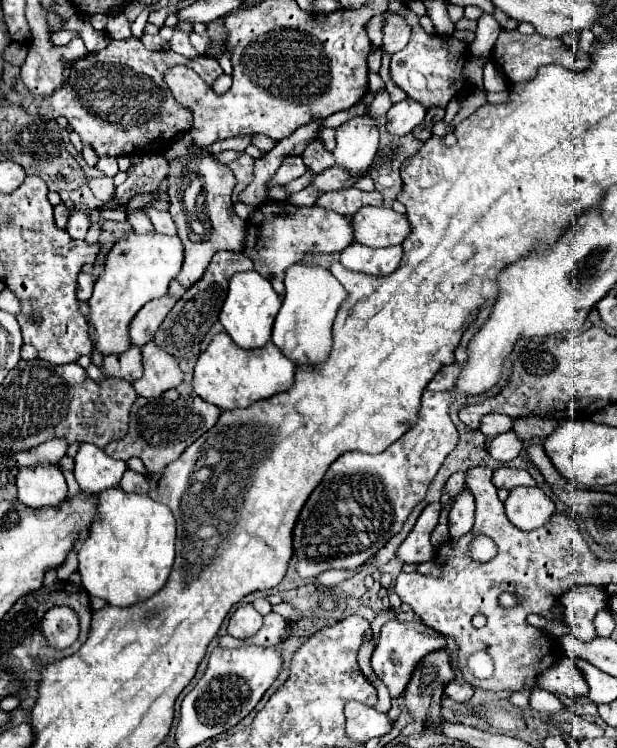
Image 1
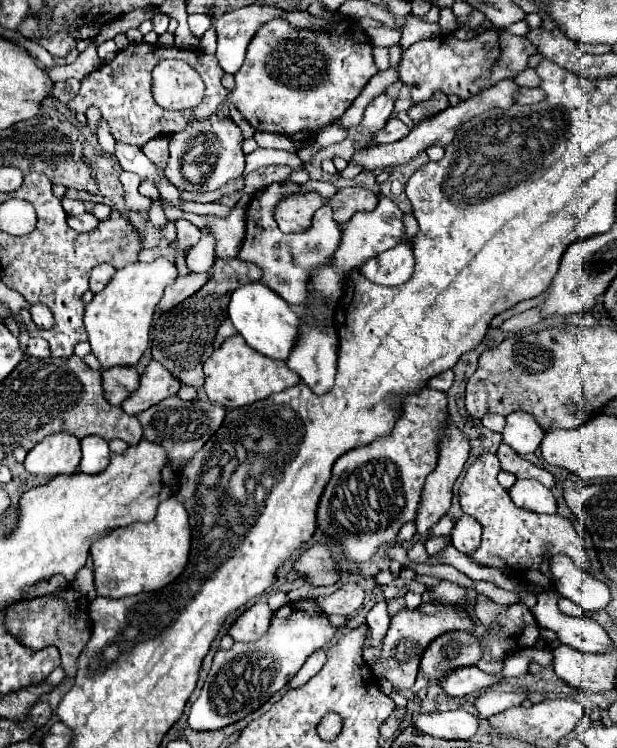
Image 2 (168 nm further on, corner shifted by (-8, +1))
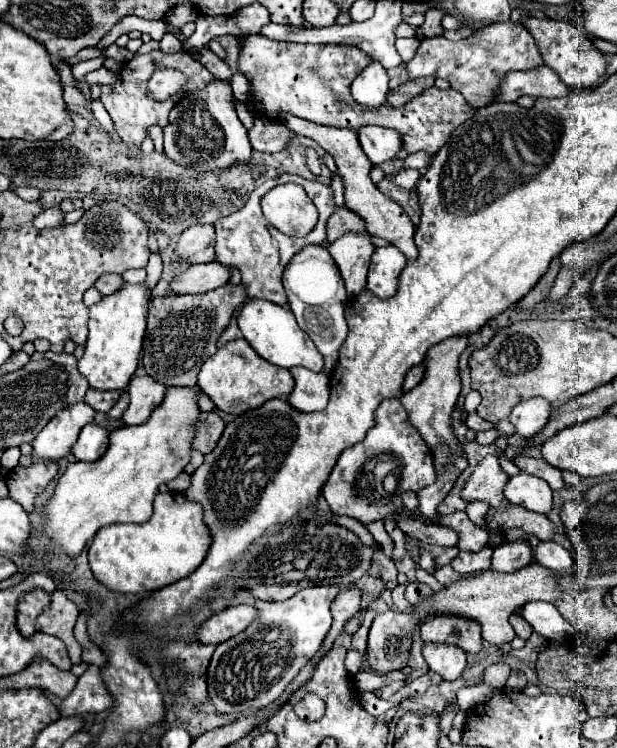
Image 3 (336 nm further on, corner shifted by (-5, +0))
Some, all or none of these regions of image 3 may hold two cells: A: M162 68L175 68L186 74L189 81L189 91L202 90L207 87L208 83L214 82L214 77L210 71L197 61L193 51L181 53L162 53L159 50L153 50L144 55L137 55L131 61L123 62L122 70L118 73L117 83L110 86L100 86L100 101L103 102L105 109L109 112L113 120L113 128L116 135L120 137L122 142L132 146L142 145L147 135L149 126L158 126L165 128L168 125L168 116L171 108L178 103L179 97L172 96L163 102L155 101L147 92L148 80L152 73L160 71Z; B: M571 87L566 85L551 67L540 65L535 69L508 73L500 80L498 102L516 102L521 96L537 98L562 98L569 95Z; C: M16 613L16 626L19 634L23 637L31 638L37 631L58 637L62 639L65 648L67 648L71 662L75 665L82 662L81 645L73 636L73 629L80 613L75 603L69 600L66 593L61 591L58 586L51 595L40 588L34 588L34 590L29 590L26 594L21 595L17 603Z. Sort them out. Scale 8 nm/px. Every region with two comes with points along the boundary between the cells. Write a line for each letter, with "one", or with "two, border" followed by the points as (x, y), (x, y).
A: one
B: one
C: two, border (50, 595), (48, 603), (35, 620), (36, 631)

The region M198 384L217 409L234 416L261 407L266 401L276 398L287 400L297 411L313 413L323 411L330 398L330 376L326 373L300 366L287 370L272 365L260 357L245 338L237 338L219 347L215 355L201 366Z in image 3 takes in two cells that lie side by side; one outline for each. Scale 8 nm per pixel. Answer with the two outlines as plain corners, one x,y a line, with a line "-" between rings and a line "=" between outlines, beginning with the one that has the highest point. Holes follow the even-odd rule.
237,338
219,347
215,355
203,363
198,374
198,384
217,409
238,416
261,407
271,399
287,400
293,391
294,379
290,370
265,361
245,338
=
292,367
294,388
287,401
302,413
323,411
330,398
330,376
305,367

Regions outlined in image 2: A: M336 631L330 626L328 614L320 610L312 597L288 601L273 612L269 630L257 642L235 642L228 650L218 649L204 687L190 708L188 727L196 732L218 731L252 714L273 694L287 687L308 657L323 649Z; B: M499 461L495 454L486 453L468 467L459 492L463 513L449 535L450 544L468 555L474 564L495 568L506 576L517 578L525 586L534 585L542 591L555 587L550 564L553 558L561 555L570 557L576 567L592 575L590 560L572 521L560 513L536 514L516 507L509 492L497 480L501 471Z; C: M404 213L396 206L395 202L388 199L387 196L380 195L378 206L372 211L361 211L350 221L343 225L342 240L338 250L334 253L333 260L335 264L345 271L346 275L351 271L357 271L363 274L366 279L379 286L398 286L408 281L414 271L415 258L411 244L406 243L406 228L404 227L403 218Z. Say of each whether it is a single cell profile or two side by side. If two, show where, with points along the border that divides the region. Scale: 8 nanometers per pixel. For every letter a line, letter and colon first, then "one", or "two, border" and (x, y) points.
A: one
B: two, border (463, 513), (467, 512), (472, 515), (482, 528), (478, 547), (468, 555)
C: two, border (405, 242), (398, 243), (370, 257), (358, 269)

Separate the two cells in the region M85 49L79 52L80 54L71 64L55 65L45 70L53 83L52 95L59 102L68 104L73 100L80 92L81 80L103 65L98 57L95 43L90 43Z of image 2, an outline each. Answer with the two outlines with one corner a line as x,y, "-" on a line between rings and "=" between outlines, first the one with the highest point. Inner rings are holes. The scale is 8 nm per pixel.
90,43
85,48
86,50
79,52
77,58
71,64
66,65
55,65
46,69
45,72
48,74
50,81
53,84
62,82
62,80
68,80
69,78
75,78
76,80
82,80
91,74
94,70
98,70
103,62
99,59
97,54
97,45
=
69,78
68,80
62,80
62,82
57,82
53,84
52,95
59,102
67,103
73,100
80,92
81,81
75,78

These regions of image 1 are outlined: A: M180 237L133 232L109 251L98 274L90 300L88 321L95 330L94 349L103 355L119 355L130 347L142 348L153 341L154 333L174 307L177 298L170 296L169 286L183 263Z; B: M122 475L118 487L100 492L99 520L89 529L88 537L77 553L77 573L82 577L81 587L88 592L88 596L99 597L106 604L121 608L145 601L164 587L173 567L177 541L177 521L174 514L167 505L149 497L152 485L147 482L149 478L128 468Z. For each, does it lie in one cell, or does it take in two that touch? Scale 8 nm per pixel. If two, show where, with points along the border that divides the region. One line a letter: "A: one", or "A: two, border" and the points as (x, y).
A: two, border (168, 294), (166, 293), (150, 300), (131, 319), (128, 325), (128, 334), (133, 345)
B: two, border (118, 487), (127, 492), (148, 494)

